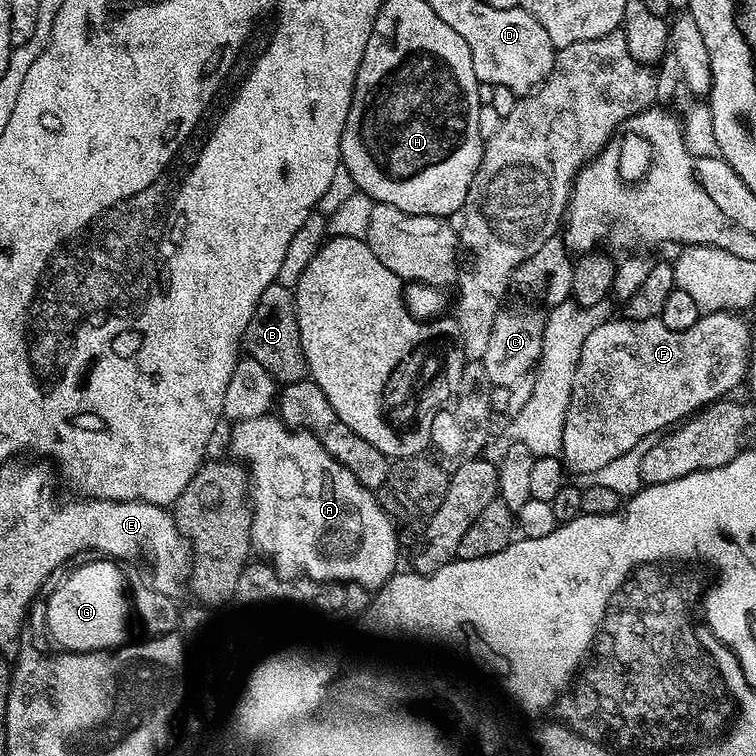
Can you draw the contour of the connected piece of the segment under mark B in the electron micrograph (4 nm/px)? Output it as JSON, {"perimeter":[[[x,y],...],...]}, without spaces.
{"perimeter":[[[277,282],[262,290],[262,298],[258,298],[254,314],[250,314],[250,326],[246,326],[242,348],[251,359],[266,366],[277,385],[293,384],[308,376],[308,363],[304,357],[296,321],[294,292],[289,285],[287,288],[284,282]]]}

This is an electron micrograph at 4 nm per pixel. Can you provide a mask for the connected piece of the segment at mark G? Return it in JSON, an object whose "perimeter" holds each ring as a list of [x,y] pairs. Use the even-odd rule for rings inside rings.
{"perimeter":[[[92,558],[92,561],[86,562],[74,569],[54,590],[45,601],[44,615],[45,615],[45,631],[49,632],[51,638],[59,645],[58,648],[69,652],[94,652],[114,650],[127,641],[128,634],[128,612],[130,616],[130,600],[128,597],[128,589],[124,582],[124,574],[120,570],[121,565],[110,558]]]}

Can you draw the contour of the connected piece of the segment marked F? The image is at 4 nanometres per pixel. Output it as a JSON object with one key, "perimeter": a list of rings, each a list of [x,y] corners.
{"perimeter":[[[739,311],[705,312],[690,330],[670,330],[670,326],[658,318],[610,318],[590,330],[586,342],[582,342],[572,392],[568,395],[568,409],[564,412],[562,459],[565,465],[571,471],[573,468],[576,472],[599,474],[602,466],[614,462],[614,458],[622,458],[622,454],[638,446],[642,438],[687,421],[709,404],[725,399],[739,384],[741,387],[748,375],[748,356],[754,351],[754,344],[752,332],[740,316],[743,315]]]}

